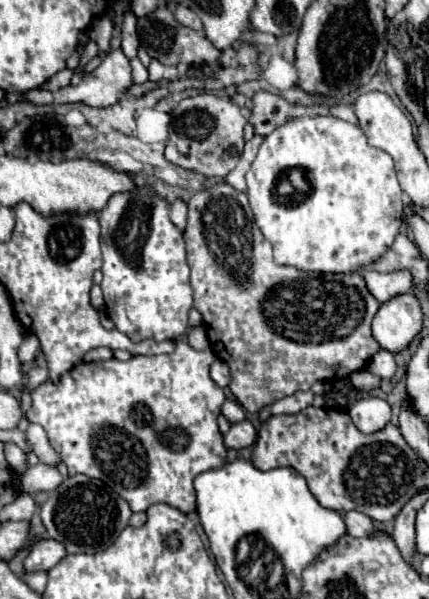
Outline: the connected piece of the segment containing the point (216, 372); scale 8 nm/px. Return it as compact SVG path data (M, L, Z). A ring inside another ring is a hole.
M216 359L216 361L212 363L212 367L210 367L210 377L212 377L212 381L214 381L218 387L226 387L226 385L230 383L230 371L228 371L226 363Z

